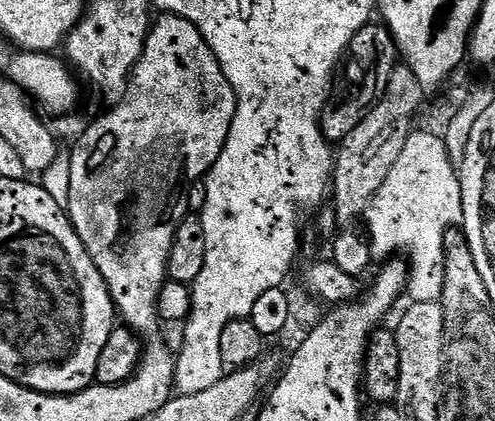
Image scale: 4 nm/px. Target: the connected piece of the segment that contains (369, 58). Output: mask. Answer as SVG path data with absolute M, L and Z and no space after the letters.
M370 24L355 32L347 53L339 63L328 102L321 113L321 134L331 144L340 144L350 136L381 98L388 78L398 65L397 41L384 24Z

